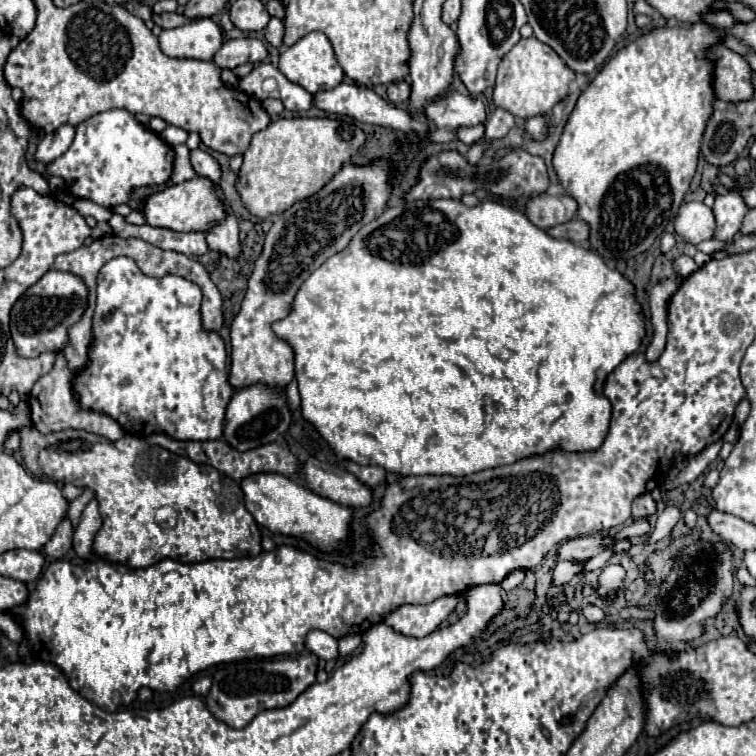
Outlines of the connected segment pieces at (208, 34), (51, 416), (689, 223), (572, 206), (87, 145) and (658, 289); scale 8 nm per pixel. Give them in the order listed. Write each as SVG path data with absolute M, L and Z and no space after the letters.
M195 19L159 35L161 51L175 59L209 61L223 45L221 27L213 19Z
M59 353L57 359L55 359L55 365L53 369L41 377L33 389L31 389L31 395L29 395L29 407L31 407L31 421L33 421L33 427L37 431L41 431L43 435L47 433L55 433L55 431L61 431L61 429L85 429L89 433L95 433L95 435L103 435L111 441L115 439L121 439L125 433L121 429L121 425L117 421L113 421L111 417L103 415L103 413L95 413L95 411L83 411L73 395L73 389L71 389L71 377L73 373L67 369L67 361L65 357Z
M699 201L683 203L675 217L675 233L685 239L687 243L701 243L705 239L711 239L715 231L713 211Z
M547 193L535 195L525 205L525 215L529 221L541 229L555 227L559 223L567 223L577 213L577 201L569 195L551 197Z
M111 109L77 125L77 135L71 147L53 163L47 173L65 179L67 189L103 207L127 203L133 187L167 183L173 169L173 149L151 129L137 123L133 113Z
M661 279L649 289L649 305L651 305L651 325L653 339L645 351L647 361L657 361L665 349L667 341L667 301L677 291L675 279Z

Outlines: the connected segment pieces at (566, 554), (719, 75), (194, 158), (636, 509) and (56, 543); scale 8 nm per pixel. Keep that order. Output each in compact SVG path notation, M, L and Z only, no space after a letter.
M603 535L577 537L561 543L561 547L557 549L557 561L587 561L607 547L611 547L611 543L603 539Z
M713 45L707 49L707 57L715 65L713 91L717 99L733 103L751 99L753 95L751 67L739 53L729 51L723 45Z
M195 149L195 151L189 153L189 157L191 157L191 165L193 165L193 169L195 169L195 173L199 177L207 177L213 183L219 183L219 179L221 179L221 167L219 167L219 163L207 151Z
M643 493L639 495L632 503L632 518L634 520L647 517L647 515L655 515L657 513L657 503L653 501L651 493Z
M65 517L61 525L57 525L53 537L43 545L43 553L55 559L61 559L71 549L71 543L73 543L71 539L73 539L73 527L71 527L69 517Z

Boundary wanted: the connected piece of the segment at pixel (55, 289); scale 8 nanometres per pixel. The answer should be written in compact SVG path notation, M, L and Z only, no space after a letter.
M47 271L33 287L29 287L11 309L11 339L15 343L17 355L37 357L45 351L59 353L67 343L67 327L81 319L87 307L87 287L85 283L65 271Z

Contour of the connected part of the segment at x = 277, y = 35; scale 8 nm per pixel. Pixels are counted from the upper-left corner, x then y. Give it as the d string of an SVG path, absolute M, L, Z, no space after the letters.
M271 17L271 21L265 27L265 37L273 47L281 47L281 43L283 43L283 21L277 17Z

